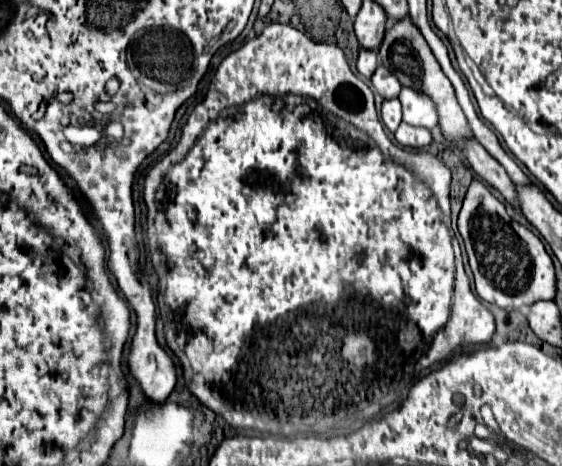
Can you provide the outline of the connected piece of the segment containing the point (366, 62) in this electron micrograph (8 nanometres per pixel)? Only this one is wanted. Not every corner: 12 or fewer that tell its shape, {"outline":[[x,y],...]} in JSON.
{"outline":[[360,50],[356,66],[370,78],[378,68],[378,56],[372,50]]}

